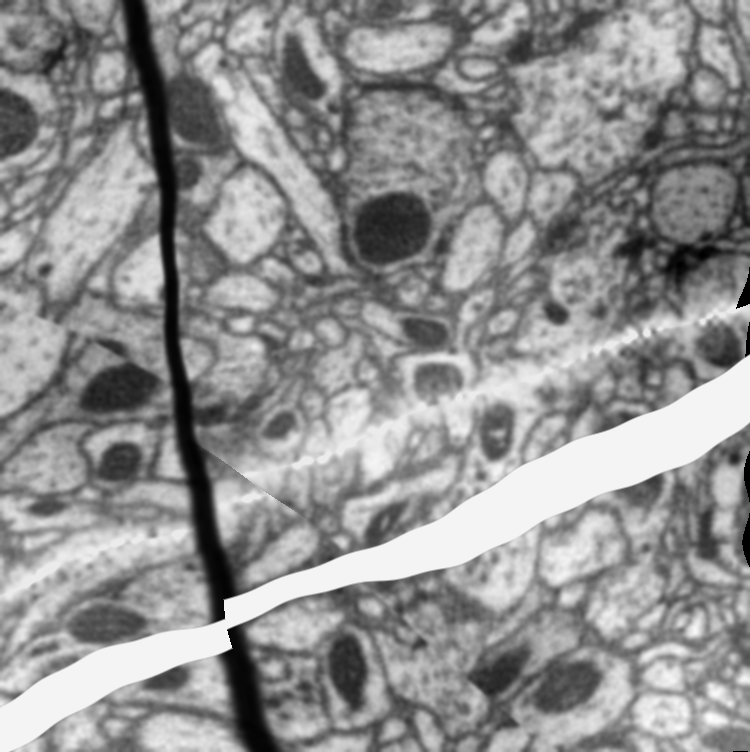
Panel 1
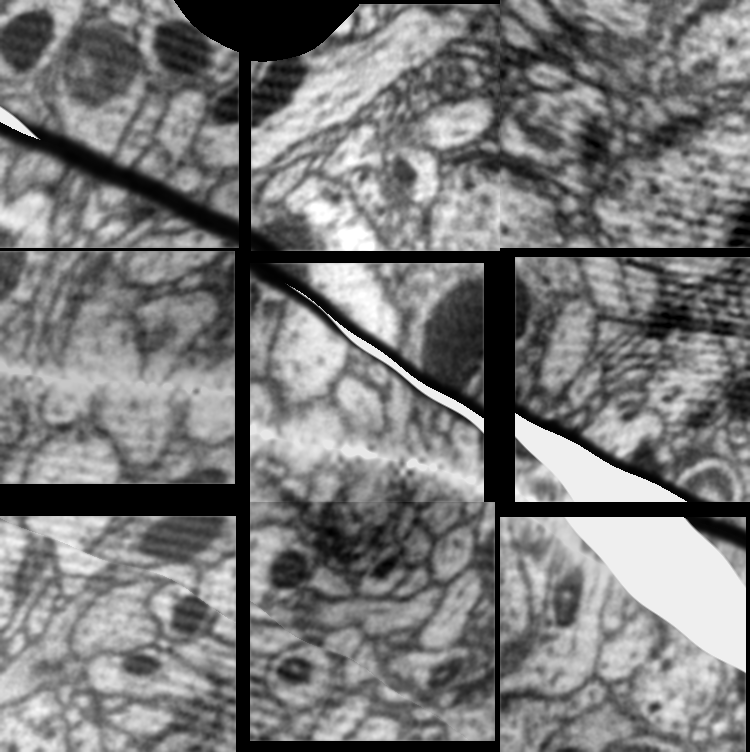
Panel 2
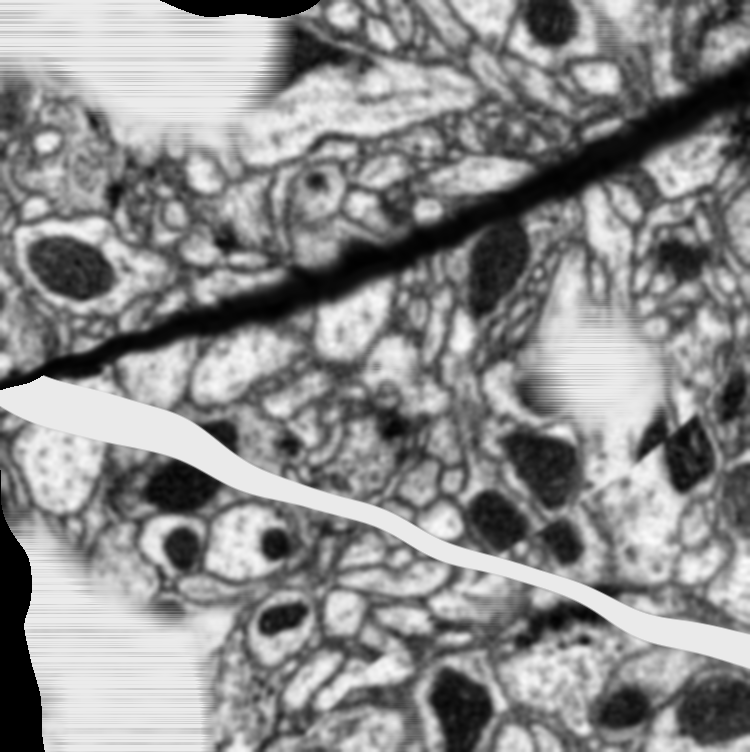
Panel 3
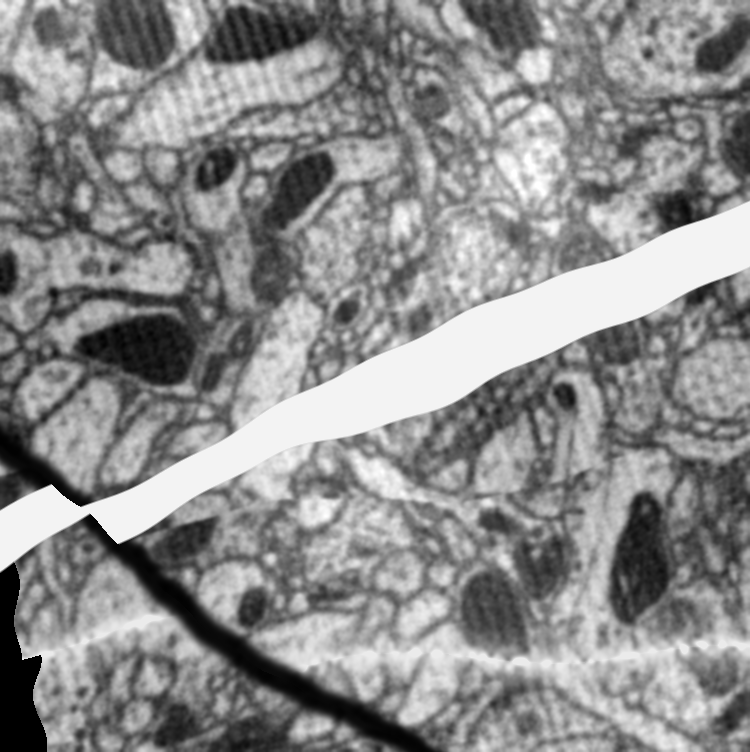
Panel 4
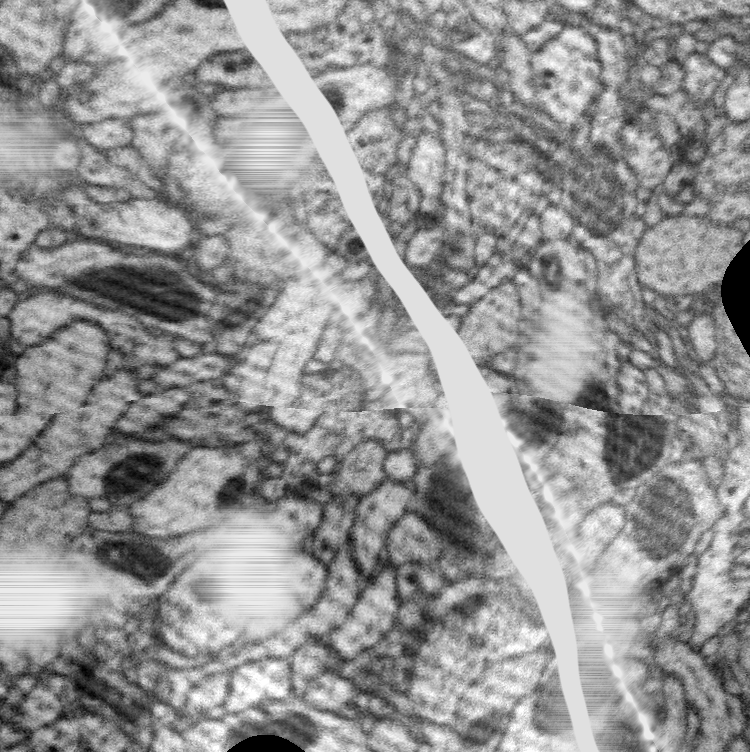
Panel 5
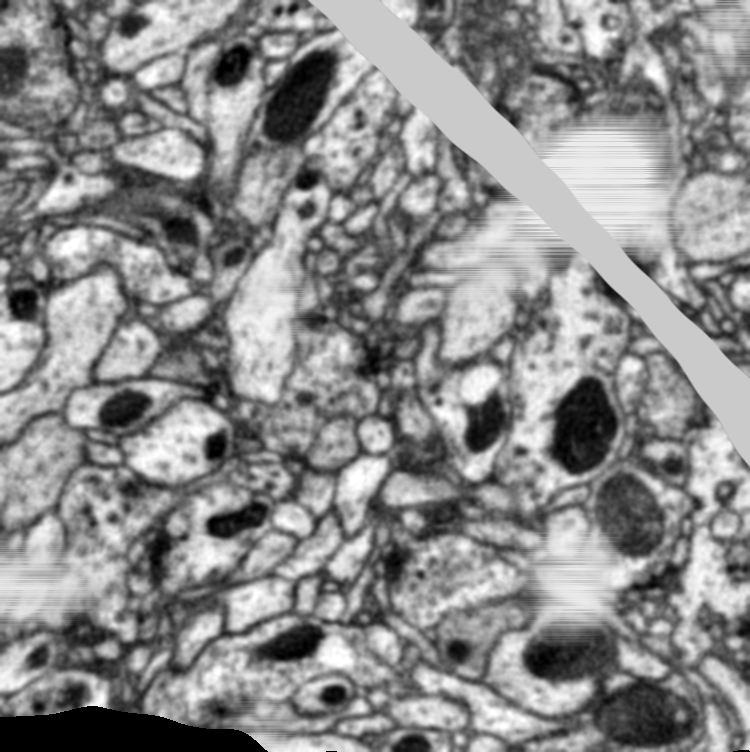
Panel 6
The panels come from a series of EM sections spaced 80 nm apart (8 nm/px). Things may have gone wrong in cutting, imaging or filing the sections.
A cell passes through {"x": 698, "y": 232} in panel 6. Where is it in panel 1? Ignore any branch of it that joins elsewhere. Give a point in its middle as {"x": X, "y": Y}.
{"x": 690, "y": 202}

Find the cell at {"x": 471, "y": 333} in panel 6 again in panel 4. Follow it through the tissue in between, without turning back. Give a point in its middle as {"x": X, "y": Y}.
{"x": 505, "y": 462}

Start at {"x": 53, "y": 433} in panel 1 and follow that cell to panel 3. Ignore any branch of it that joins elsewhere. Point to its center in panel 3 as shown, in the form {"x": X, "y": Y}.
{"x": 123, "y": 577}

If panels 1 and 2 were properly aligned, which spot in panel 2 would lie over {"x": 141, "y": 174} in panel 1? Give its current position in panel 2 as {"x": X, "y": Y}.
{"x": 138, "y": 300}

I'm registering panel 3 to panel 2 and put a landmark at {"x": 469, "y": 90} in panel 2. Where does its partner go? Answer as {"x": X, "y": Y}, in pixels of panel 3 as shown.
{"x": 534, "y": 147}

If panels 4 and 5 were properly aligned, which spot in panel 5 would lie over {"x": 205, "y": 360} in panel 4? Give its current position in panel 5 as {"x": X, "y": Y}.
{"x": 215, "y": 305}

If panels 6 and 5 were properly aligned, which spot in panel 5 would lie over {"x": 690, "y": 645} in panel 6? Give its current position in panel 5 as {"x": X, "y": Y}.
{"x": 666, "y": 641}

